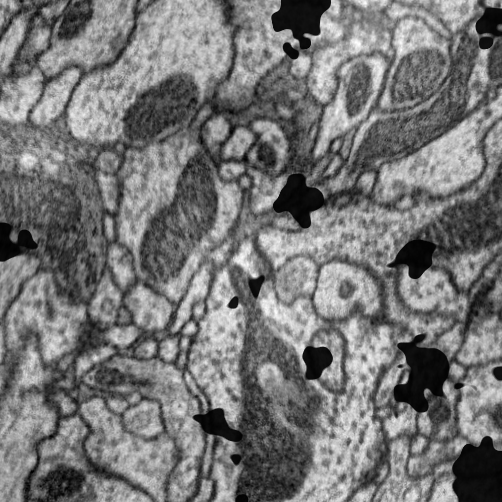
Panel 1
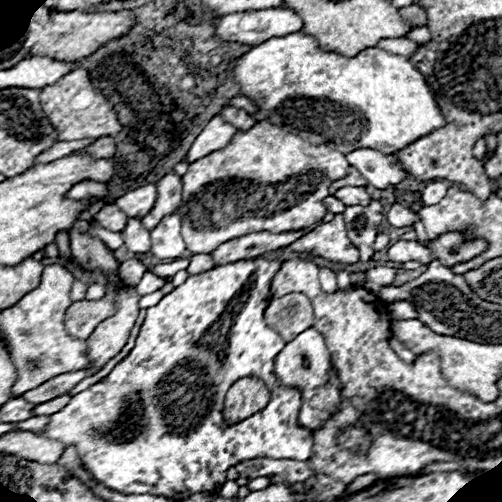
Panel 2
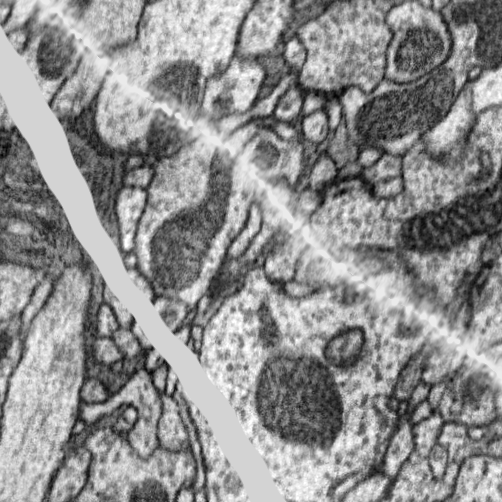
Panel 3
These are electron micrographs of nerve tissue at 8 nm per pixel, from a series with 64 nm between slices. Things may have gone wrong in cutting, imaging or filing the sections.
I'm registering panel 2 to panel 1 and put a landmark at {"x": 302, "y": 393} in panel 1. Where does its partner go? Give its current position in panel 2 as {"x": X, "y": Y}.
{"x": 202, "y": 400}

